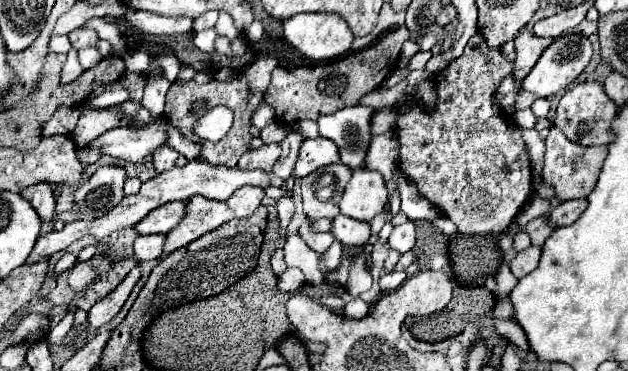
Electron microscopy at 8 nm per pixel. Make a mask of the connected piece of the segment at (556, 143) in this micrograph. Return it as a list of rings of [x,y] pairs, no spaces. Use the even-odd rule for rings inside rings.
[[[557,126],[549,130],[545,148],[547,152],[545,152],[545,164],[541,170],[541,178],[545,184],[549,184],[555,190],[555,198],[559,198],[561,202],[587,198],[587,194],[595,188],[595,178],[599,176],[599,166],[603,164],[603,154],[607,152],[607,148],[605,146],[587,148],[587,146],[575,144],[567,140],[565,134]]]

